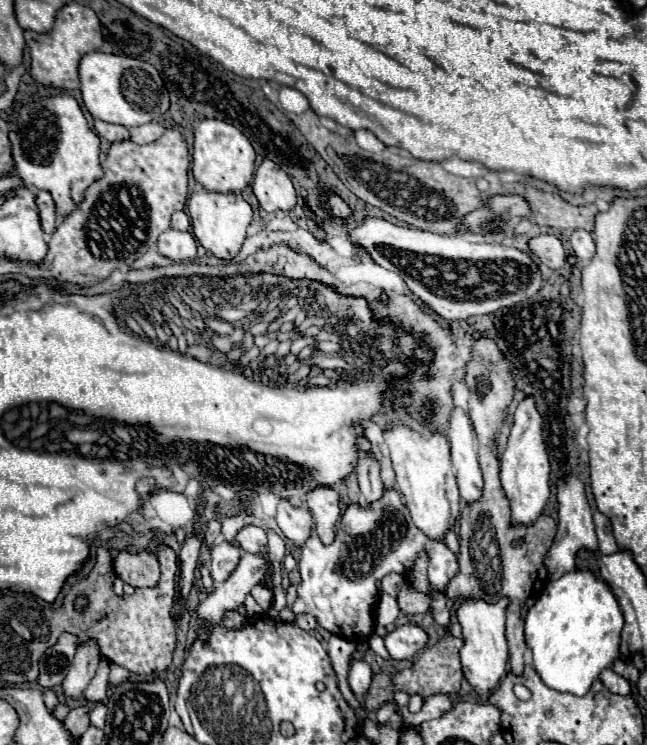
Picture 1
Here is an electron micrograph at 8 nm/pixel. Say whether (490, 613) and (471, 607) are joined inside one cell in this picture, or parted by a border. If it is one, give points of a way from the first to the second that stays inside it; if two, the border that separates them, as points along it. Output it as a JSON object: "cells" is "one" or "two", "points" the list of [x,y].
{"cells":"one","points":[[480,613]]}

